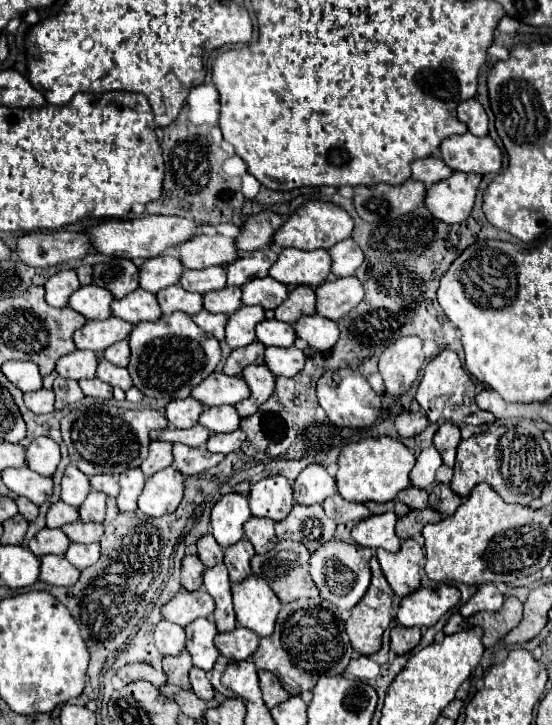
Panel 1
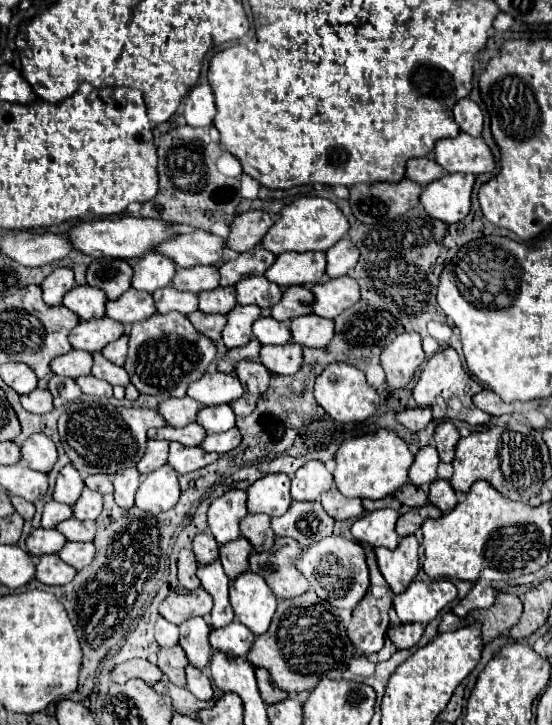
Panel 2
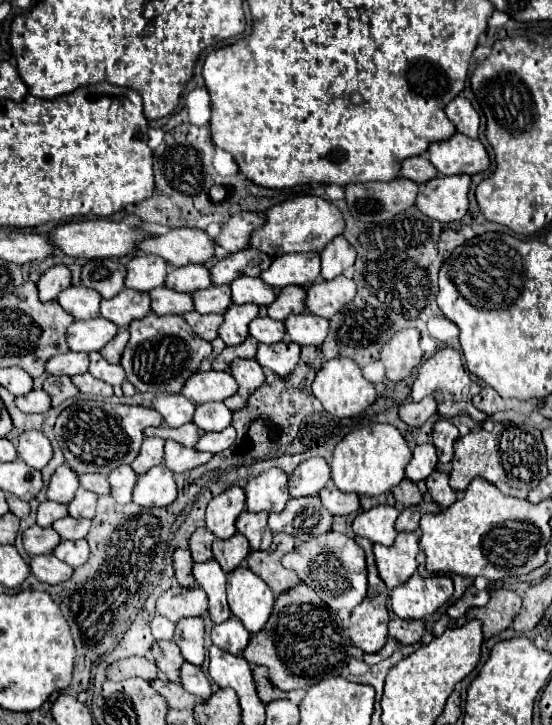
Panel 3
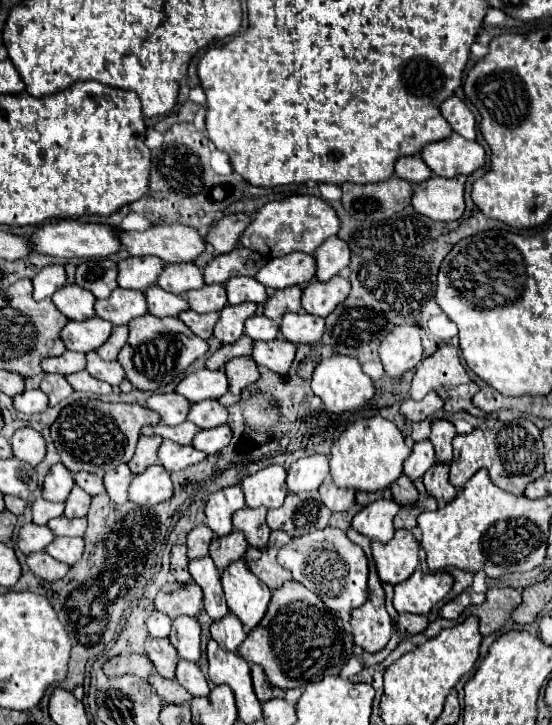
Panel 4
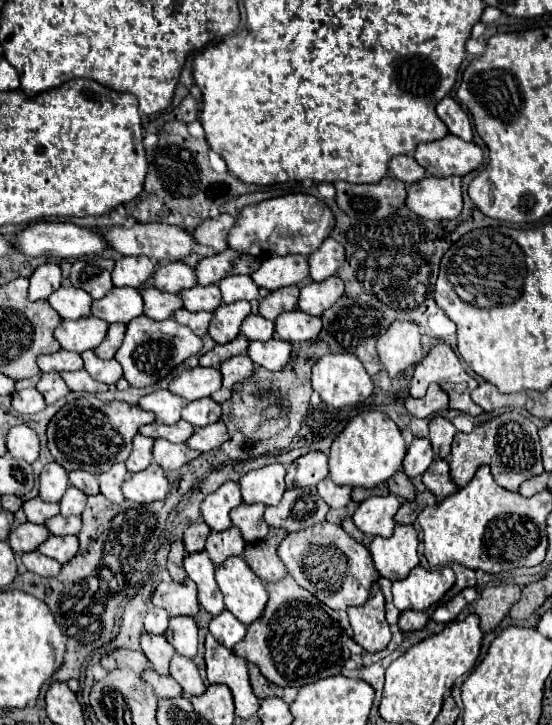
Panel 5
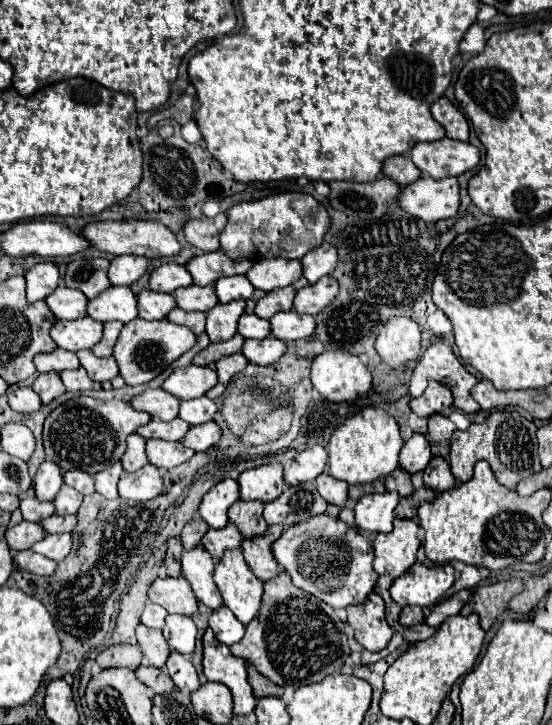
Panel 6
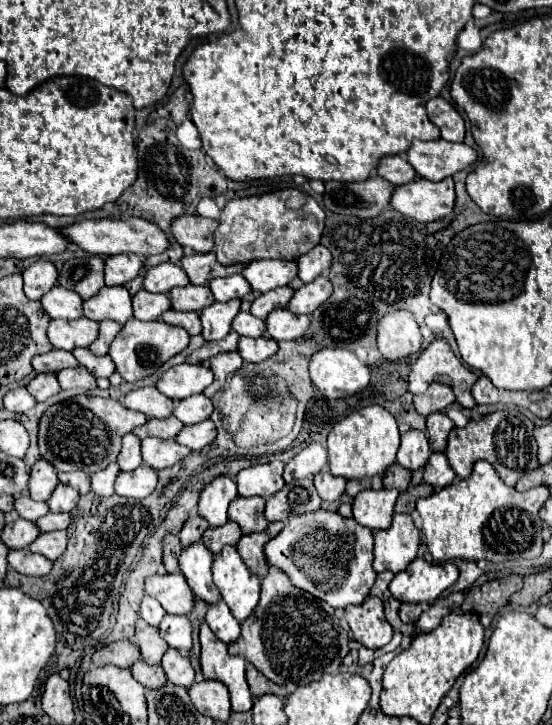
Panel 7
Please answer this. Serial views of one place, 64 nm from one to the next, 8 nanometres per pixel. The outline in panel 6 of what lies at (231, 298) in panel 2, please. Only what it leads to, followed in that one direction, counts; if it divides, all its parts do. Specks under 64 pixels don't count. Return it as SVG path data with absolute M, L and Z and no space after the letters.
M188 286L188 288L178 288L174 292L174 298L178 302L178 306L182 310L200 310L200 312L208 312L218 304L218 296L214 292L214 286Z

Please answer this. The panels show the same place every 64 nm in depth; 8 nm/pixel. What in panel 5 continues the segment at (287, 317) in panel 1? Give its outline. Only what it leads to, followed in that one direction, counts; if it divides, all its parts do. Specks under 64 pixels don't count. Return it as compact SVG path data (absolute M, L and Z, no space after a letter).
M298 286L280 288L260 300L260 316L276 320L276 316L280 316L282 312L296 310L296 304L298 304Z

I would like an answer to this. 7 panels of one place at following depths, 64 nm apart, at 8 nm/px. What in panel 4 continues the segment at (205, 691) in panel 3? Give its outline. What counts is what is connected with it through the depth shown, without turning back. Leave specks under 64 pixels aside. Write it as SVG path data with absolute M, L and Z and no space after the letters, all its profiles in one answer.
M180 660L176 666L176 680L192 694L192 696L208 696L210 686L208 680L204 678L204 674L200 672L198 664L188 662L188 660Z

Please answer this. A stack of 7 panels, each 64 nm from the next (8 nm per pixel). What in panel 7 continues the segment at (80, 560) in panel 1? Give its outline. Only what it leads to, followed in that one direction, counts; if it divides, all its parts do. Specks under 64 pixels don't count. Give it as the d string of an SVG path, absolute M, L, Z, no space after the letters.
M64 530L56 532L42 532L32 544L30 550L36 554L46 556L48 560L58 560L64 554L64 548L68 546L68 536Z

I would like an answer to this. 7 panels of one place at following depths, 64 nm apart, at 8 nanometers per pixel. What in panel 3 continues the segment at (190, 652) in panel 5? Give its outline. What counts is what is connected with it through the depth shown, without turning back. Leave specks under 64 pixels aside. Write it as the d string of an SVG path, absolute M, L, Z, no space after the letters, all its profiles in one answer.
M184 618L176 624L174 642L180 646L186 662L202 666L206 658L204 648L204 620L202 618Z

